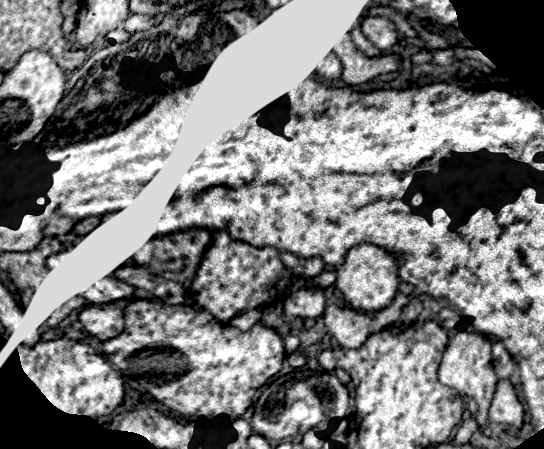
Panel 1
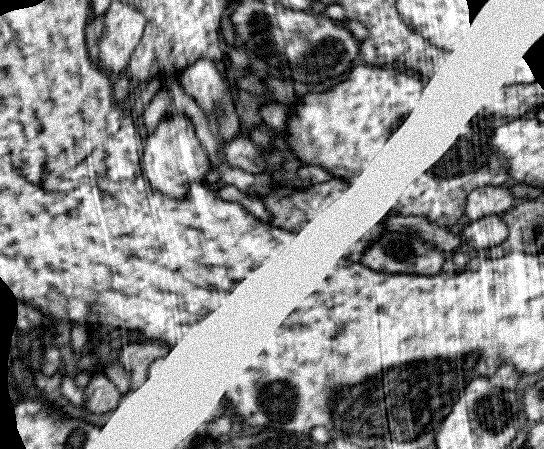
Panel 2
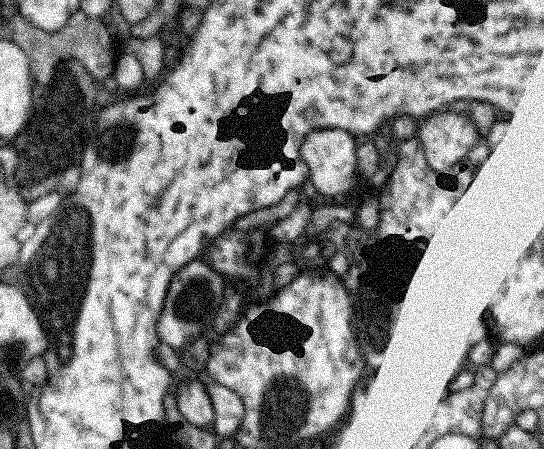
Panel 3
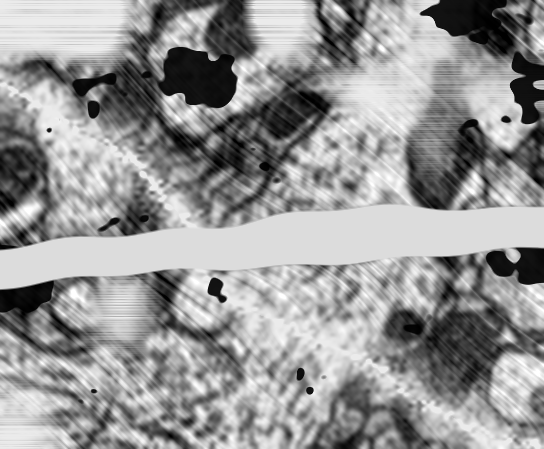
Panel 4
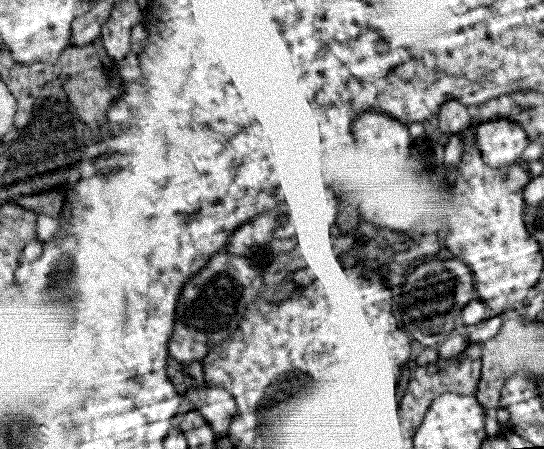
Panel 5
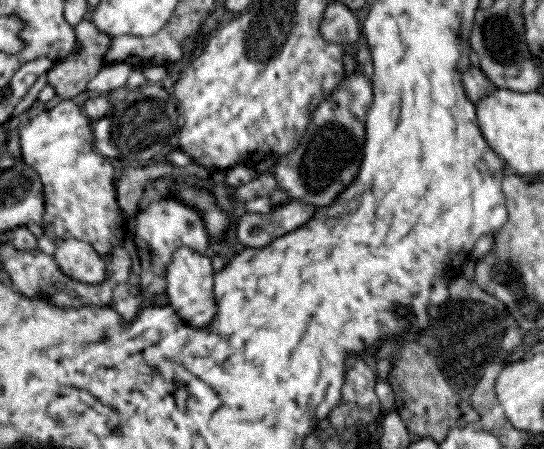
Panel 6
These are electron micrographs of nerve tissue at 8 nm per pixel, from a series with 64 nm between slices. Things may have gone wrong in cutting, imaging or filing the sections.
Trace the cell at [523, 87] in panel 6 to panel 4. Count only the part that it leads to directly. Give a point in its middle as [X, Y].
[500, 35]

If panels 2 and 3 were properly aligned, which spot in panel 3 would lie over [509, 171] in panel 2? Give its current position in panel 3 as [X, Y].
[252, 448]

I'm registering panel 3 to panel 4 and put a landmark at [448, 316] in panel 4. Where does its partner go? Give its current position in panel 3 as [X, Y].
[72, 165]

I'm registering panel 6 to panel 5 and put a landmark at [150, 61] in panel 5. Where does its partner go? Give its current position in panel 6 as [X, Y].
[366, 404]

